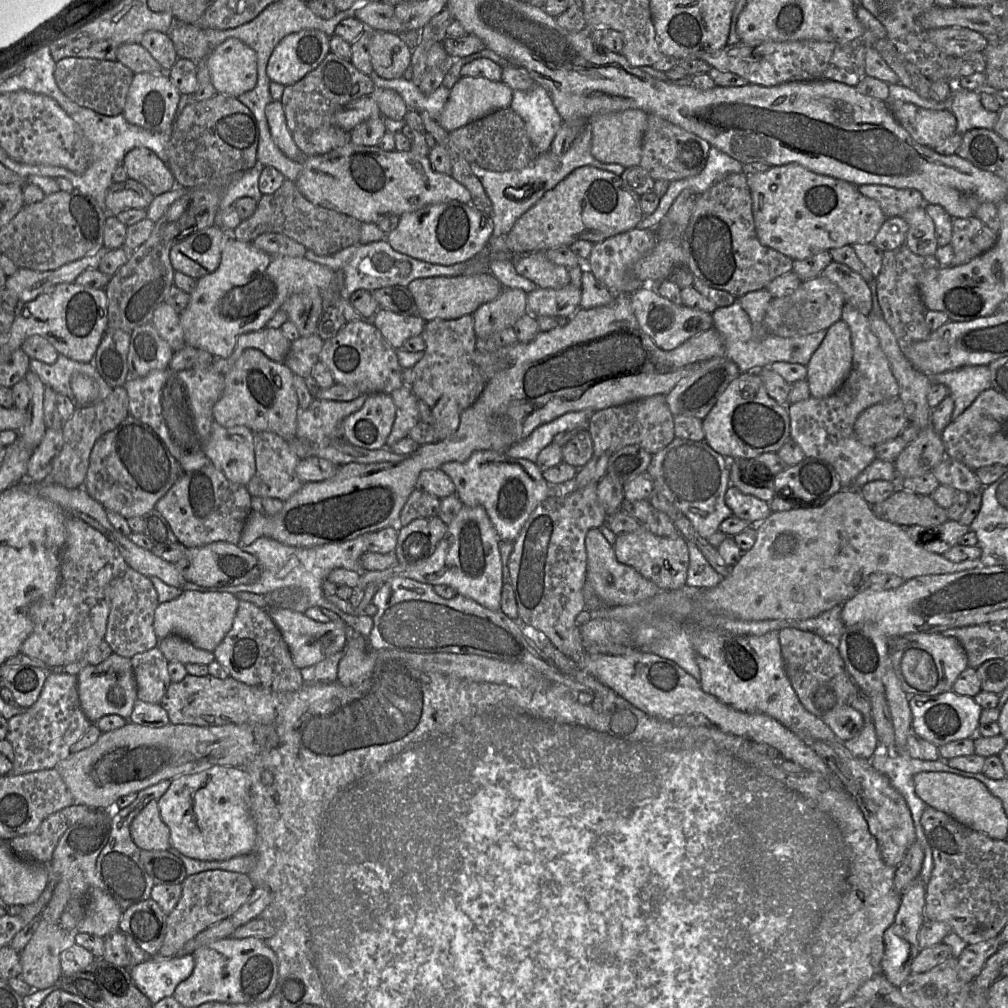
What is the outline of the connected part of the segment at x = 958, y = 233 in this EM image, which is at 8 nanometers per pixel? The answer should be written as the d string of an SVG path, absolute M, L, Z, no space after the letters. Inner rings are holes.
M978 217L954 218L951 245L954 250L952 266L959 266L990 250L998 241L993 231Z

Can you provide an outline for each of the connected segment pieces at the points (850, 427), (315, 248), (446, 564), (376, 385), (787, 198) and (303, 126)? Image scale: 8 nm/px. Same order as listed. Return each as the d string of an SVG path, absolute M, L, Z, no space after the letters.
M845 303L841 320L851 331L852 368L842 386L833 394L824 398L809 397L798 403L787 405L790 418L790 437L800 446L806 458L816 458L829 462L835 469L842 489L851 489L856 477L875 459L874 447L863 445L854 434L854 423L867 408L899 397L899 385L893 375L889 361L882 351L878 338L871 330L869 319L853 306Z
M286 179L277 191L263 195L255 213L249 219L242 220L230 233L237 240L248 243L266 232L279 233L303 244L317 255L329 256L348 247L358 246L361 225L359 220L351 216L311 203L294 182Z
M463 505L455 518L448 524L447 532L436 550L426 561L415 567L402 568L395 564L385 570L362 572L349 602L356 610L368 585L383 585L388 579L401 576L432 586L448 585L454 588L458 595L471 598L492 611L499 610L504 585L499 551L500 541L496 529L482 506Z
M368 320L347 322L332 338L324 341L319 361L332 373L335 383L358 389L362 394L387 393L405 385L397 350Z
M797 163L771 166L766 171L747 175L747 184L752 198L755 230L760 243L793 260L804 260L845 245L872 243L887 219L879 203L861 194L858 186L814 173Z
M332 52L328 53L324 60L301 80L286 86L281 97L281 104L285 112L287 127L303 157L326 154L349 142L350 133L335 126L332 123L332 117L338 108L351 101L370 96L374 89L375 85L368 75L356 69L350 61Z

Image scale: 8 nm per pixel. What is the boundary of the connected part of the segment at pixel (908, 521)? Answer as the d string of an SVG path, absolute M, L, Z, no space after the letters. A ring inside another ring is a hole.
M901 489L871 505L871 508L878 518L902 527L935 527L948 520L947 510L939 506L930 495L917 495Z

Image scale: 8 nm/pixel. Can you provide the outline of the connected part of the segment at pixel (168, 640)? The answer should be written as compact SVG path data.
M169 635L161 639L157 647L168 662L209 665L215 660L213 652L196 648L188 640L177 635Z

